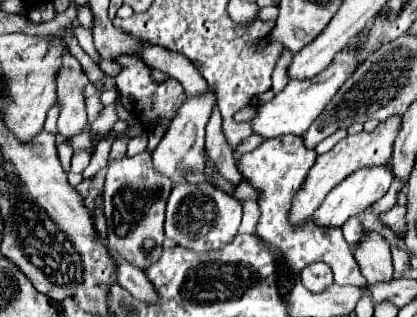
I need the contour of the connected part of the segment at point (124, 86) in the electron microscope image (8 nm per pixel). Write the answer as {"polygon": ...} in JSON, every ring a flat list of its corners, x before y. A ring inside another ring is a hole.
{"polygon":[[122,53,114,59,120,65,120,73,116,75,116,87,120,95,130,95,134,99,134,115,140,117,140,121,146,125,146,129,150,129,150,125,154,125,156,121,168,119,172,121,180,109,180,105,186,101,184,89,182,85,168,77,166,81,154,81,152,79,152,67,148,67,138,53]]}

